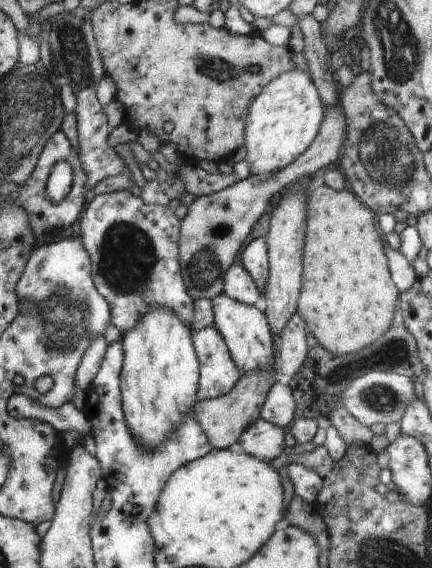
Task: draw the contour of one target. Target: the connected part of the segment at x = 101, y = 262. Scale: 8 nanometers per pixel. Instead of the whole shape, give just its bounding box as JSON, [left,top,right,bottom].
[80,189,195,333]

